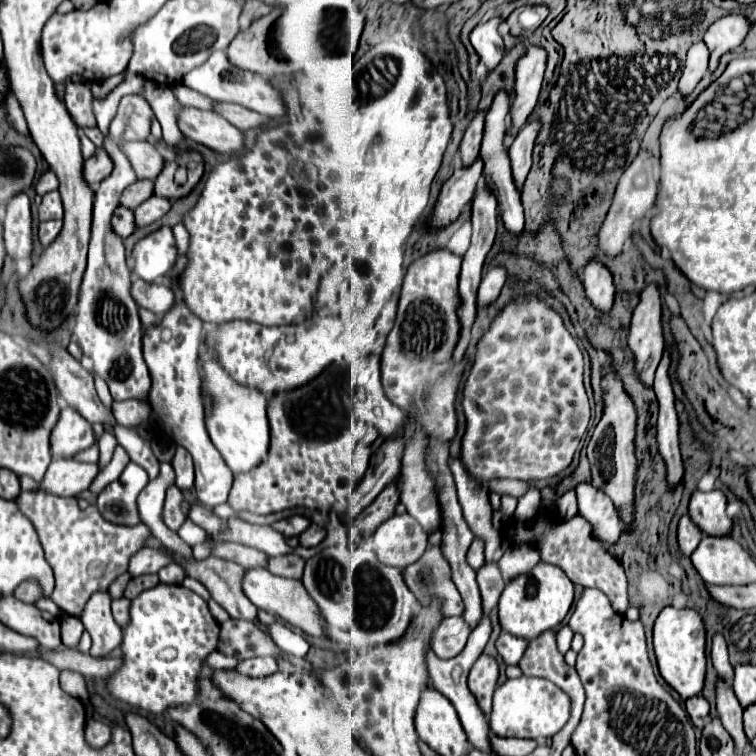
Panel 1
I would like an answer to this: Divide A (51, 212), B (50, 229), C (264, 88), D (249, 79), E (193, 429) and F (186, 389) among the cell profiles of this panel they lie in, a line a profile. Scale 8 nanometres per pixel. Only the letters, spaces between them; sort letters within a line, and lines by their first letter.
A
B
C D
E F

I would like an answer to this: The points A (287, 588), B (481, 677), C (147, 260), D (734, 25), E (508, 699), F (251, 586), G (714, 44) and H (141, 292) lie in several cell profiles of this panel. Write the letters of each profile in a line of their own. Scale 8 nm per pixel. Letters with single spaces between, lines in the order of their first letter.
A F
B
C
D G
E
H

